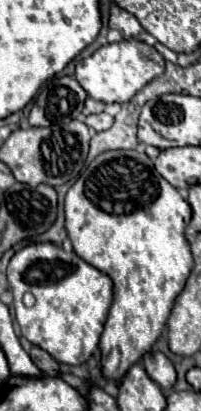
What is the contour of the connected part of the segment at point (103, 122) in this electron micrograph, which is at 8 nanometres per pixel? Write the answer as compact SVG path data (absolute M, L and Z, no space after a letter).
M103 111L103 113L99 113L99 115L89 115L89 117L85 117L85 125L91 127L93 131L105 131L105 129L109 129L109 127L113 125L113 117Z

